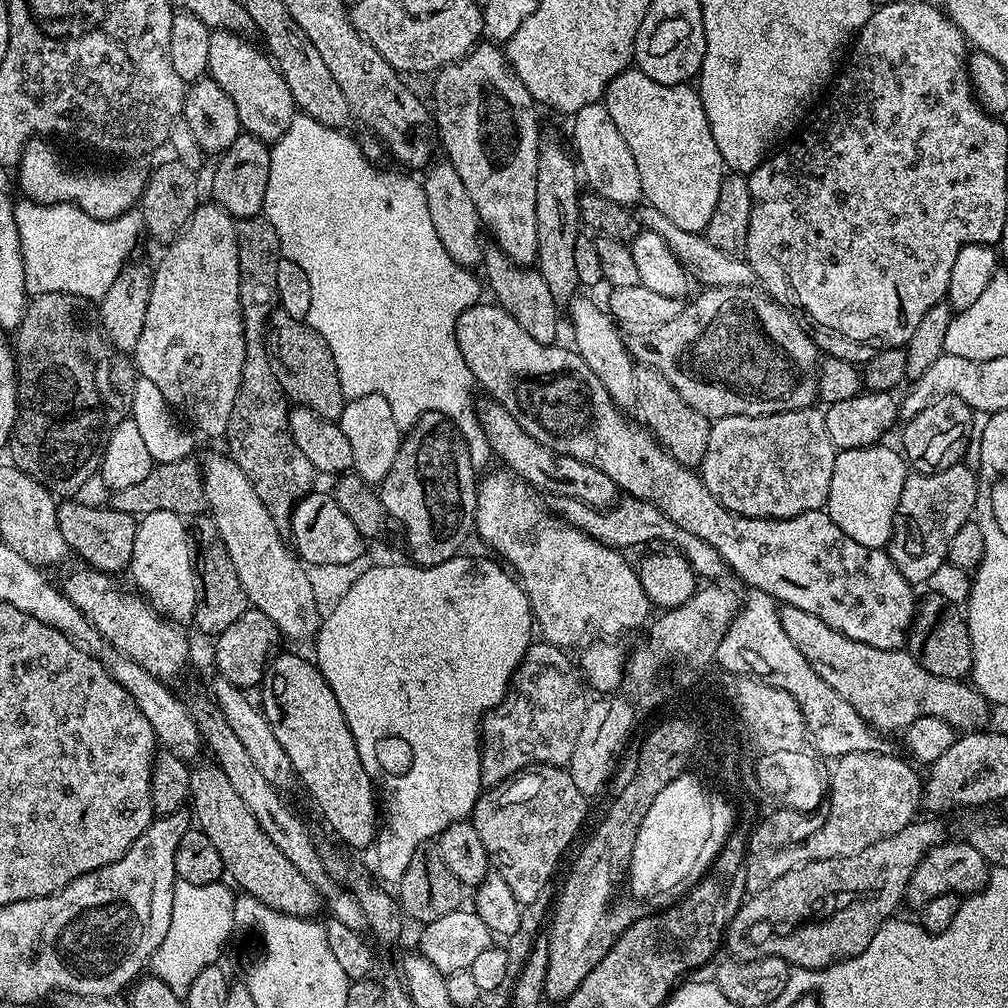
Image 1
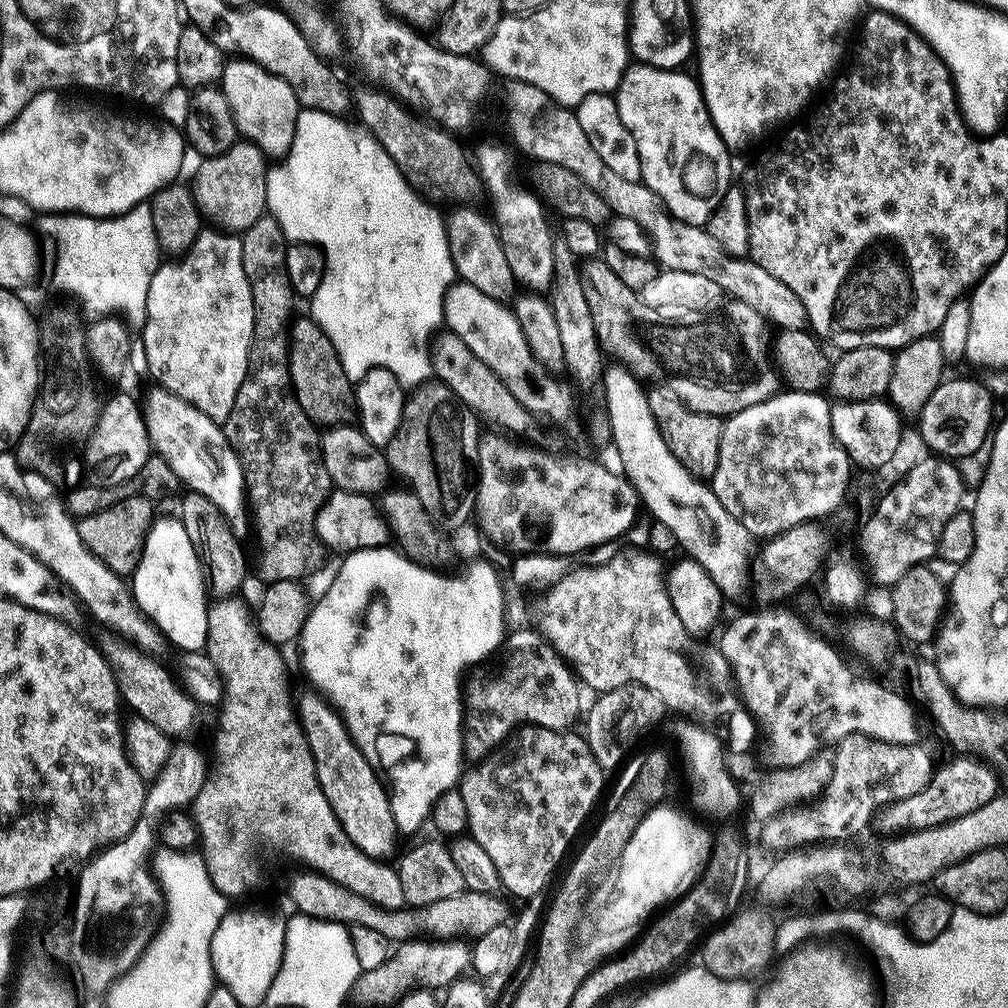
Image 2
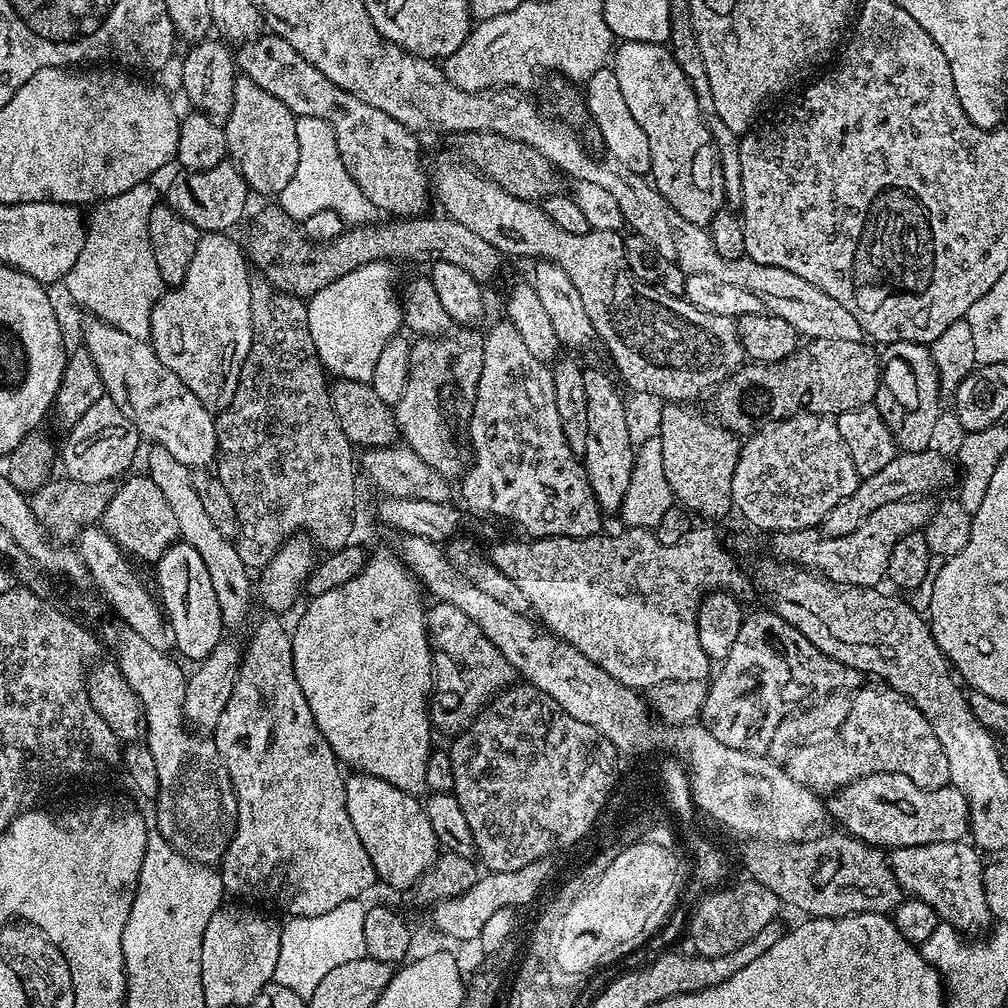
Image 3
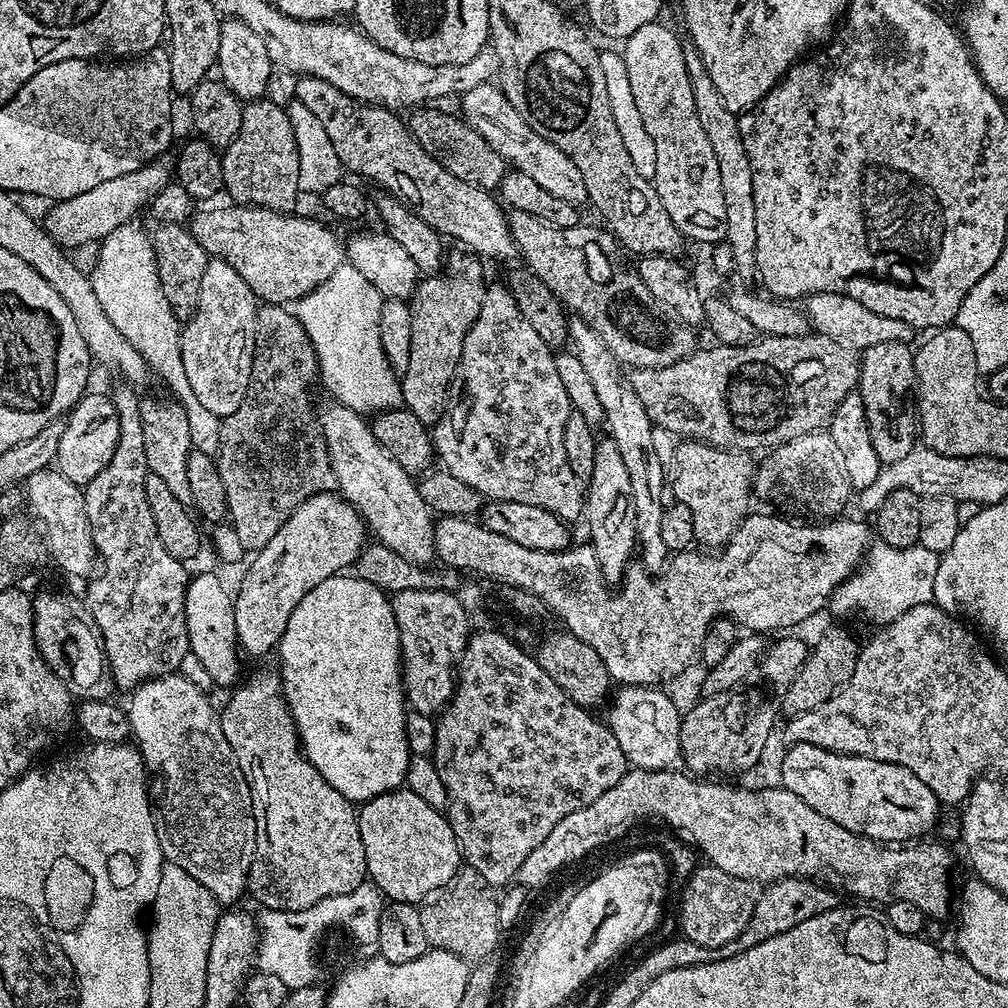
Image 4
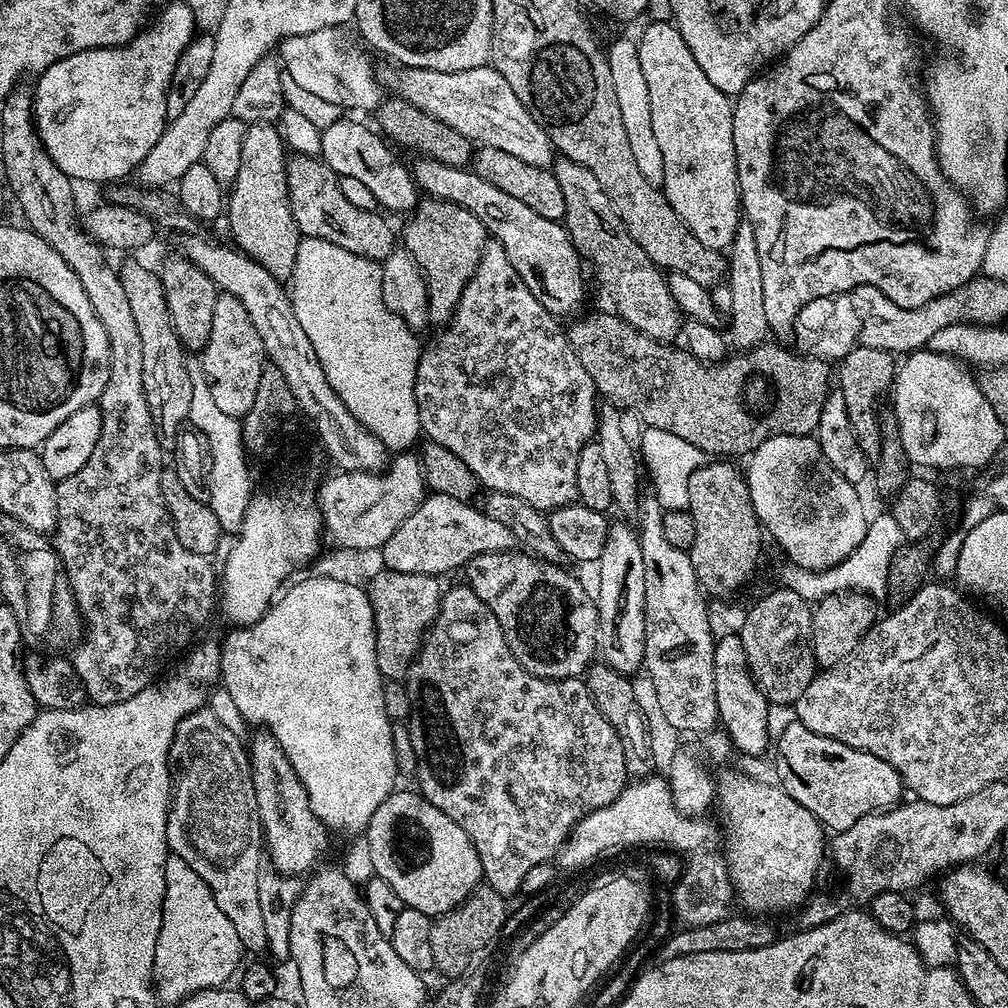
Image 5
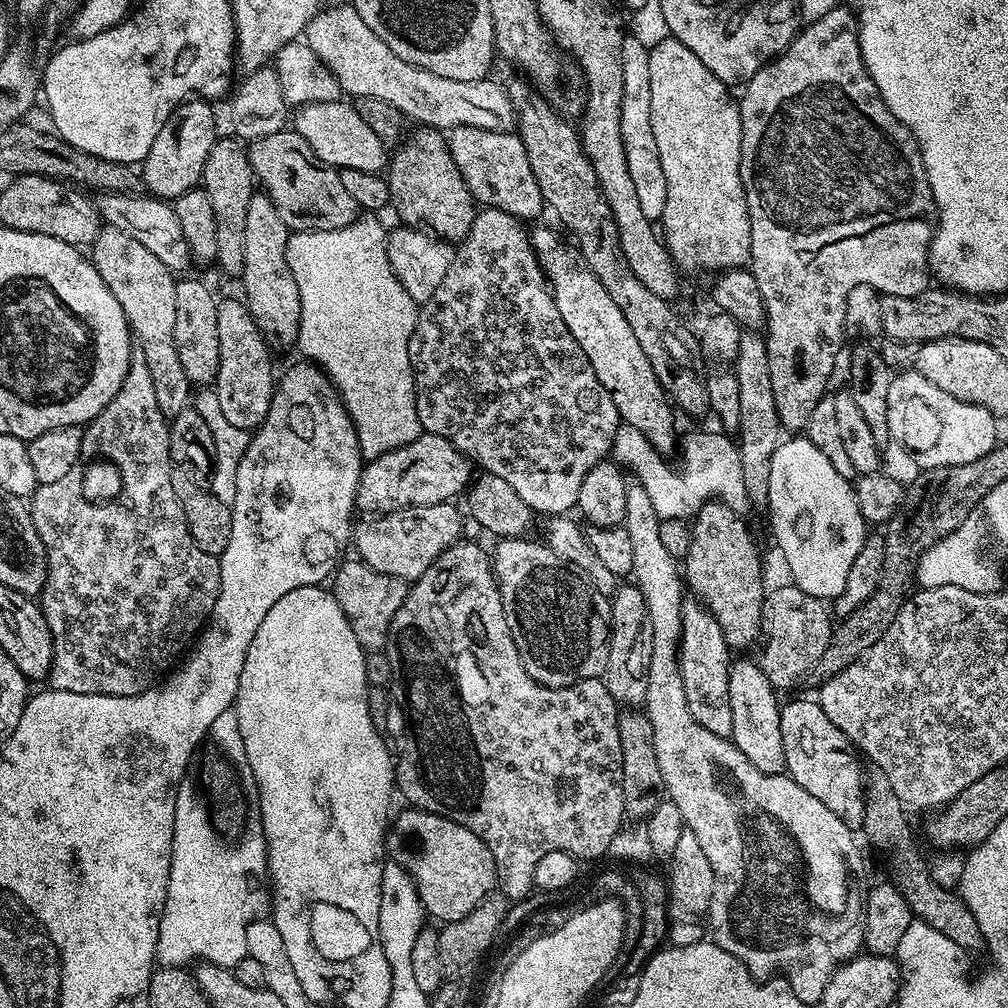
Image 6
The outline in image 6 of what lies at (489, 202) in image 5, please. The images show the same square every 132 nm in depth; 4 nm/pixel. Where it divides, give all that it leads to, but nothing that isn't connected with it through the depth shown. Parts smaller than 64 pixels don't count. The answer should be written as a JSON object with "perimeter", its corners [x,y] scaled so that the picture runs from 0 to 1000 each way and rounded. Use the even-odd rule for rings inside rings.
{"perimeter":[[[532,226],[526,230],[532,258],[543,277],[554,312],[558,312],[558,319],[562,319],[562,327],[565,327],[577,351],[581,351],[593,379],[601,391],[605,391],[605,399],[609,399],[609,407],[613,407],[616,418],[635,428],[653,449],[670,449],[673,444],[672,410],[658,383],[651,378],[641,351],[637,351],[629,327],[625,327],[621,315],[617,315],[617,308],[613,308],[609,296],[601,292],[601,284],[593,280],[591,273],[577,261],[572,247],[557,234],[548,226]]]}

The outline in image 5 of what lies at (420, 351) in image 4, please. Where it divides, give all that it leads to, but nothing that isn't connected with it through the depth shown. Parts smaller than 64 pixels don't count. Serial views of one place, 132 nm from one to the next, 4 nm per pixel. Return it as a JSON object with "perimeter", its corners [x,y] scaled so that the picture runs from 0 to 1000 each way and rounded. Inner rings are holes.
{"perimeter":[[[421,196],[416,199],[411,215],[401,226],[400,249],[409,255],[409,261],[420,274],[425,285],[425,316],[431,322],[439,322],[452,307],[456,290],[470,272],[480,250],[482,231],[480,221],[466,208],[443,198]]]}

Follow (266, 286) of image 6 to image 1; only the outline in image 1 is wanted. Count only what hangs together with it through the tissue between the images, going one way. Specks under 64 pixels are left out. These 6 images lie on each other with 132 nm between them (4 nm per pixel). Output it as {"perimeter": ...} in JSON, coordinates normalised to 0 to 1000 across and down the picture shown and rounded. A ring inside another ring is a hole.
{"perimeter":[[[222,34],[212,44],[212,71],[219,85],[226,90],[238,113],[238,125],[243,132],[265,141],[273,141],[284,133],[296,114],[296,104],[284,77],[274,66],[269,55],[253,48],[238,34]]]}

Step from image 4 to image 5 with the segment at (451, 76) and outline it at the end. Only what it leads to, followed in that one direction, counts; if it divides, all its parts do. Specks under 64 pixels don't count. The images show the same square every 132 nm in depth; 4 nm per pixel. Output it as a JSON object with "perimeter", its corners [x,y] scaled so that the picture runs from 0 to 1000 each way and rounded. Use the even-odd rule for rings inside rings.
{"perimeter":[[[298,38],[290,43],[279,43],[276,48],[285,78],[290,78],[304,94],[311,95],[321,103],[330,103],[333,107],[361,107],[372,97],[373,79],[363,61],[341,56],[337,48],[329,48],[326,52],[313,44],[306,48],[306,43],[305,39]]]}

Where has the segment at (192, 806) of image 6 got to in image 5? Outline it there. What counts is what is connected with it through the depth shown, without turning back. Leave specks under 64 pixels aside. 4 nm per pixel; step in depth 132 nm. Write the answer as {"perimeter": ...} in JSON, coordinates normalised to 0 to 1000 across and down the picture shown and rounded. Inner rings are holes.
{"perimeter":[[[168,848],[163,862],[163,910],[151,955],[151,975],[160,997],[175,998],[194,984],[225,977],[239,959],[240,938],[232,919],[228,919],[228,911],[216,903],[216,895],[212,895],[204,875],[179,849]]]}

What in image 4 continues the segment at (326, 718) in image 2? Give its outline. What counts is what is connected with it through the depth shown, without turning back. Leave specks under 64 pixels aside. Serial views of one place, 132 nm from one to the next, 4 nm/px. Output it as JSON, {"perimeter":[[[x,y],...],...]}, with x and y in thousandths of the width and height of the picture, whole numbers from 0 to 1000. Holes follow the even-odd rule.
{"perimeter":[[[406,784],[380,786],[378,790],[360,795],[356,799],[355,809],[359,839],[363,843],[365,869],[368,876],[372,877],[386,894],[420,894],[443,881],[456,864],[458,860],[456,837],[452,834],[450,823],[444,818],[443,809],[438,803],[425,799],[415,788]]]}

